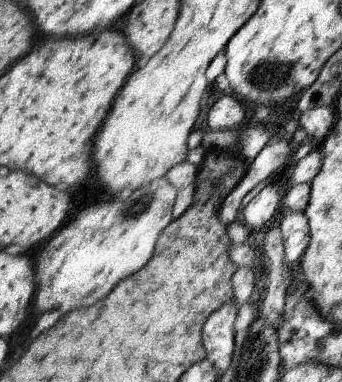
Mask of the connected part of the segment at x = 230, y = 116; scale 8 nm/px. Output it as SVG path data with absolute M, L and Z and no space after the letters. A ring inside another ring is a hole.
M230 95L220 97L211 107L208 113L207 124L210 129L233 130L244 121L246 112L242 103Z

